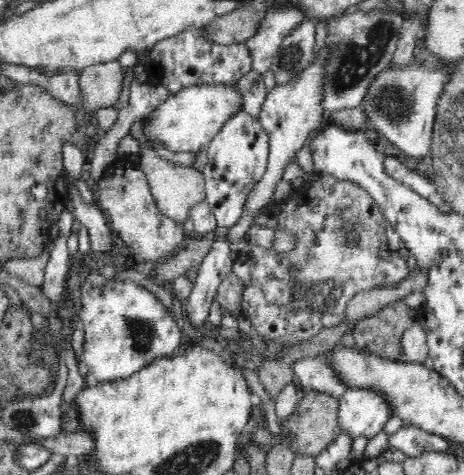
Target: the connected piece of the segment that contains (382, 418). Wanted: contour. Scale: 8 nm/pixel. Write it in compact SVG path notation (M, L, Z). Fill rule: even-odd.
M348 387L339 401L340 427L352 438L373 437L384 430L386 422L394 416L392 401L372 387Z

